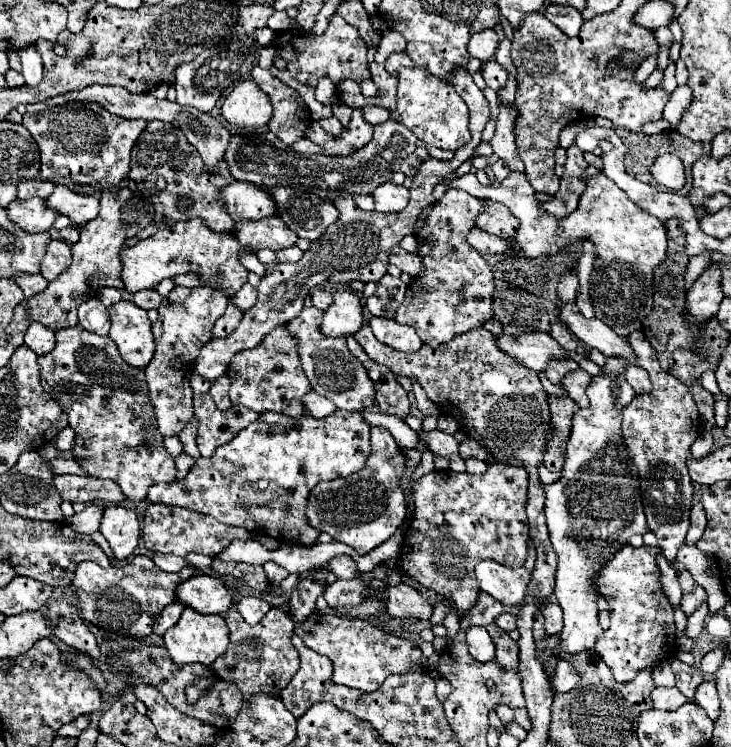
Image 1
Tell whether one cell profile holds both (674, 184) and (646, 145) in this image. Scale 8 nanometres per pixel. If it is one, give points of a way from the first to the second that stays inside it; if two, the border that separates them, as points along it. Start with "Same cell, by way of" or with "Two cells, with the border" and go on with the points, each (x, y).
Two cells, with the border (657, 184), (657, 181), (653, 178), (653, 175), (651, 174), (651, 166), (659, 156), (670, 154), (679, 157), (683, 161), (684, 173), (686, 174)

